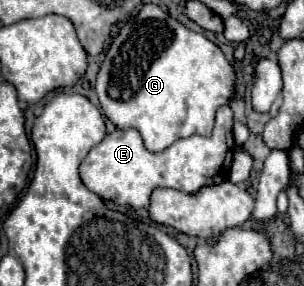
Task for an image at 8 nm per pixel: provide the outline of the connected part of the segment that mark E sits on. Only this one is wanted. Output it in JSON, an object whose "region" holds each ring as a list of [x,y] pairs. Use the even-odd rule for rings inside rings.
{"region":[[[222,105],[216,111],[216,125],[210,137],[192,135],[188,139],[178,139],[174,145],[160,153],[152,153],[144,147],[138,129],[116,129],[86,155],[80,165],[80,177],[84,185],[102,199],[110,199],[116,205],[130,205],[134,209],[148,207],[154,189],[172,187],[182,193],[194,193],[200,187],[228,179],[234,155],[232,125],[234,113],[230,105]]]}

